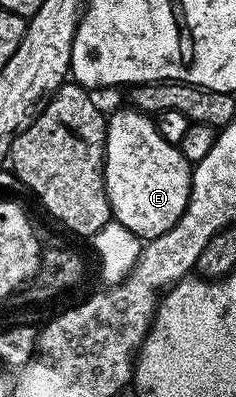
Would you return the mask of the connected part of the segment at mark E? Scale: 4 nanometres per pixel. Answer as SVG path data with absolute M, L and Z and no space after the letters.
M126 108L107 118L107 154L103 158L103 179L111 205L111 216L140 240L150 240L169 232L187 211L191 191L192 163L185 160L178 146L169 144L157 132L154 121L140 110Z

